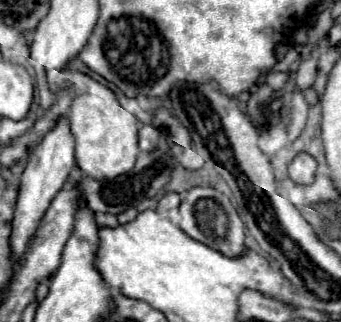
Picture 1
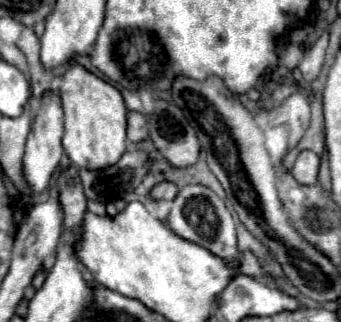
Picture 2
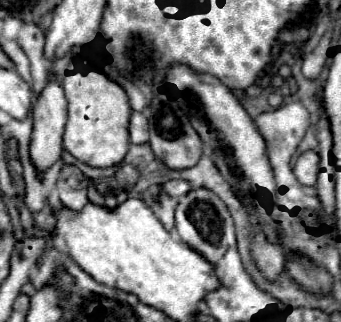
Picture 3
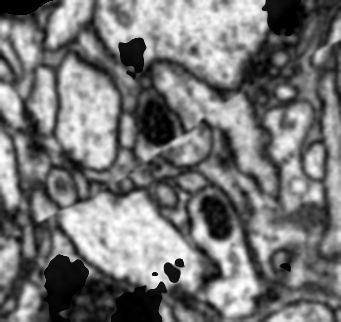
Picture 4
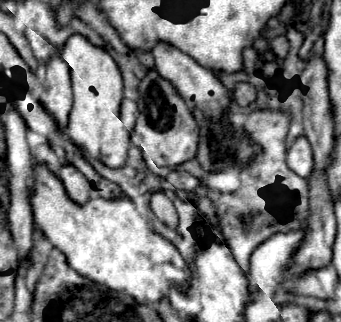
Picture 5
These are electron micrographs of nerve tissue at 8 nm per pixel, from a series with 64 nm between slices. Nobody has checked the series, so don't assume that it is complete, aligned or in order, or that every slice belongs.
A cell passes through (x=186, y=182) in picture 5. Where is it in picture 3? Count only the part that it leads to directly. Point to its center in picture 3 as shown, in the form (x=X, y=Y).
(x=177, y=188)

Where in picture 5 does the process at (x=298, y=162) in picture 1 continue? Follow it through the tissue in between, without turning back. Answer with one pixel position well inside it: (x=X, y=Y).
(x=301, y=158)

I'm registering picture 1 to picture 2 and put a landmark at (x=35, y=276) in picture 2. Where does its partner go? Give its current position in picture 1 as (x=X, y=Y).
(x=41, y=282)

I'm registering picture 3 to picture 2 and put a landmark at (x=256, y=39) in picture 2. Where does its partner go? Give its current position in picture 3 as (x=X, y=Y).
(x=259, y=40)

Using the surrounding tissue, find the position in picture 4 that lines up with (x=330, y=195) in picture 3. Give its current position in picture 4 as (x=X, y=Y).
(x=339, y=189)

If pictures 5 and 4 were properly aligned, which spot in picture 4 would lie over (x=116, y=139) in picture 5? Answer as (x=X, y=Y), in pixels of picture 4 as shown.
(x=102, y=138)

